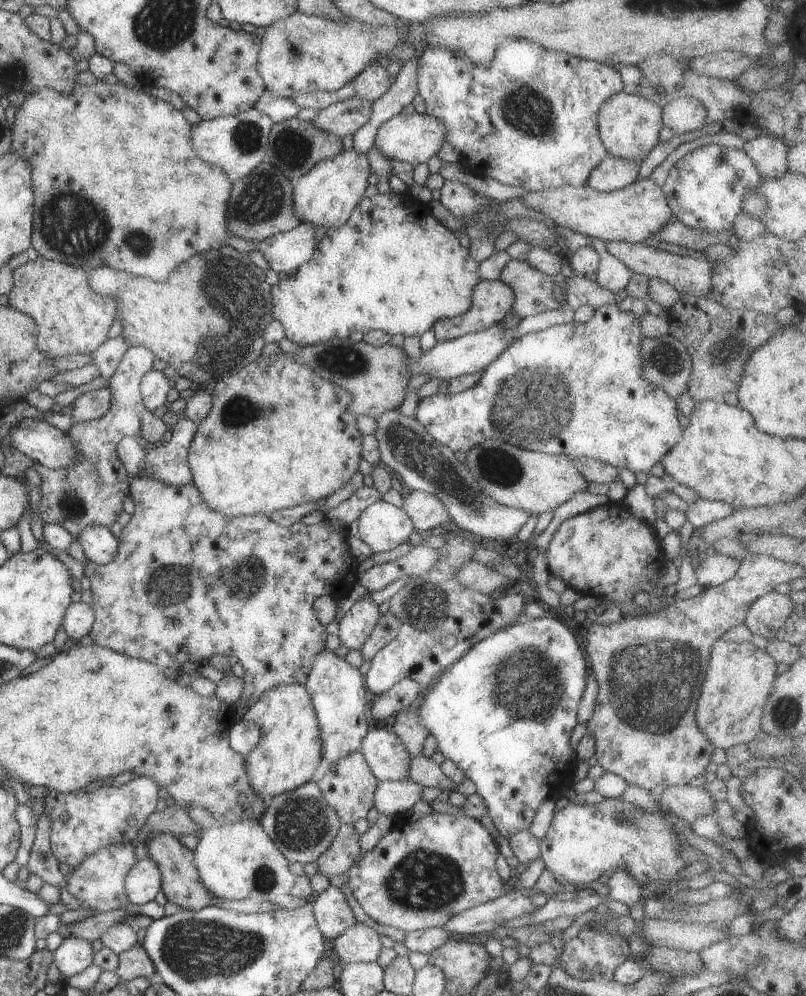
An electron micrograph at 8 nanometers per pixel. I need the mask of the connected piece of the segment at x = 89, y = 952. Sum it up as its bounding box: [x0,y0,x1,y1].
[53,937,94,980]

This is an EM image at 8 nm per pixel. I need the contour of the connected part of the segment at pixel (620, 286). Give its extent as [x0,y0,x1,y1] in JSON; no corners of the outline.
[591,238,634,293]

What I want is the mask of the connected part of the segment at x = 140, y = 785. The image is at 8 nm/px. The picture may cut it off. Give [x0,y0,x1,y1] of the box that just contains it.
[43,776,158,866]

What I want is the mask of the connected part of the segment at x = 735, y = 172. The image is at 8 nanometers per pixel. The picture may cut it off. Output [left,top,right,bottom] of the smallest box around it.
[661,143,760,233]

